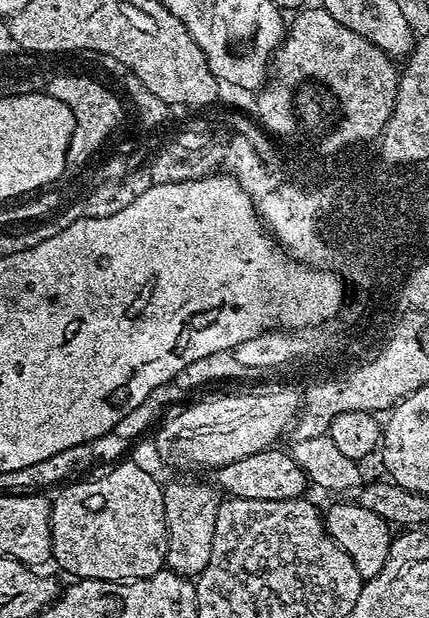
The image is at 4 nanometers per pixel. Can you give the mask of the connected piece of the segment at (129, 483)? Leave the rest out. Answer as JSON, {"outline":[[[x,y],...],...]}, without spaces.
{"outline":[[[120,461],[100,479],[71,481],[59,496],[51,499],[51,558],[75,579],[100,579],[121,583],[129,579],[153,577],[164,570],[167,529],[163,500],[164,484],[158,483],[139,463]]]}

